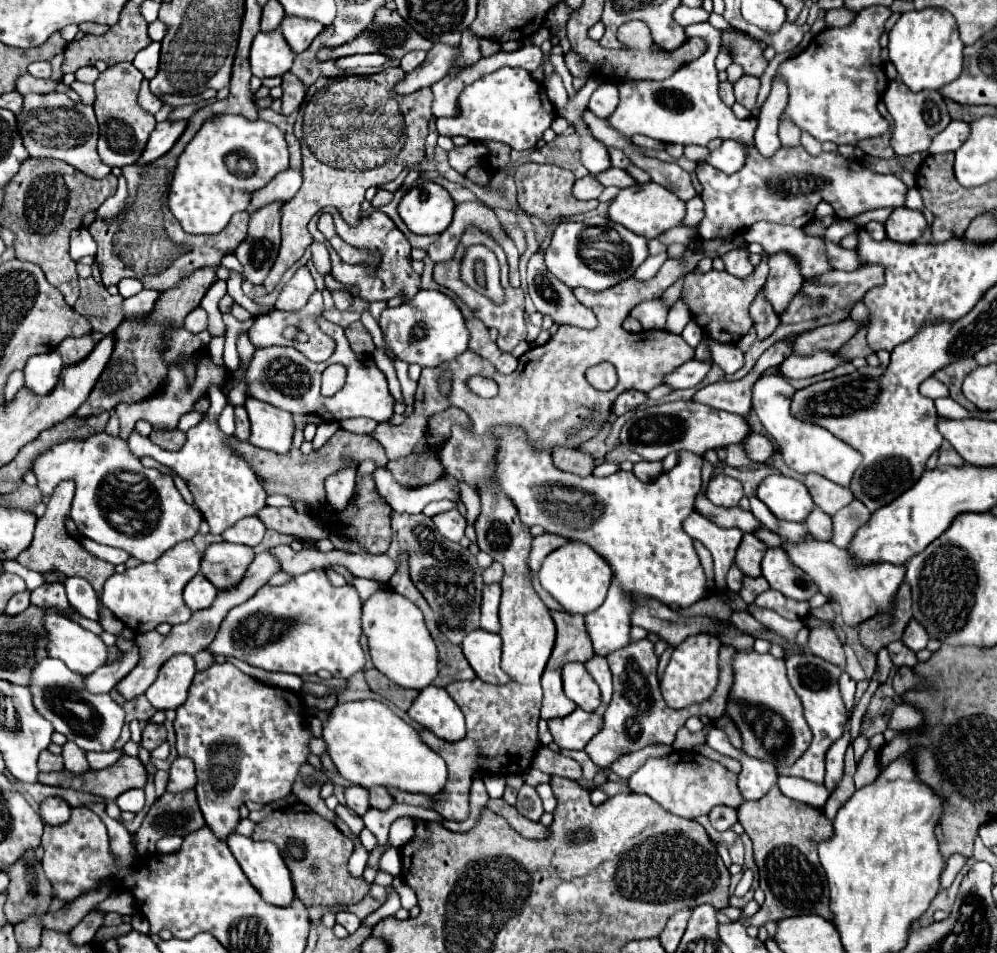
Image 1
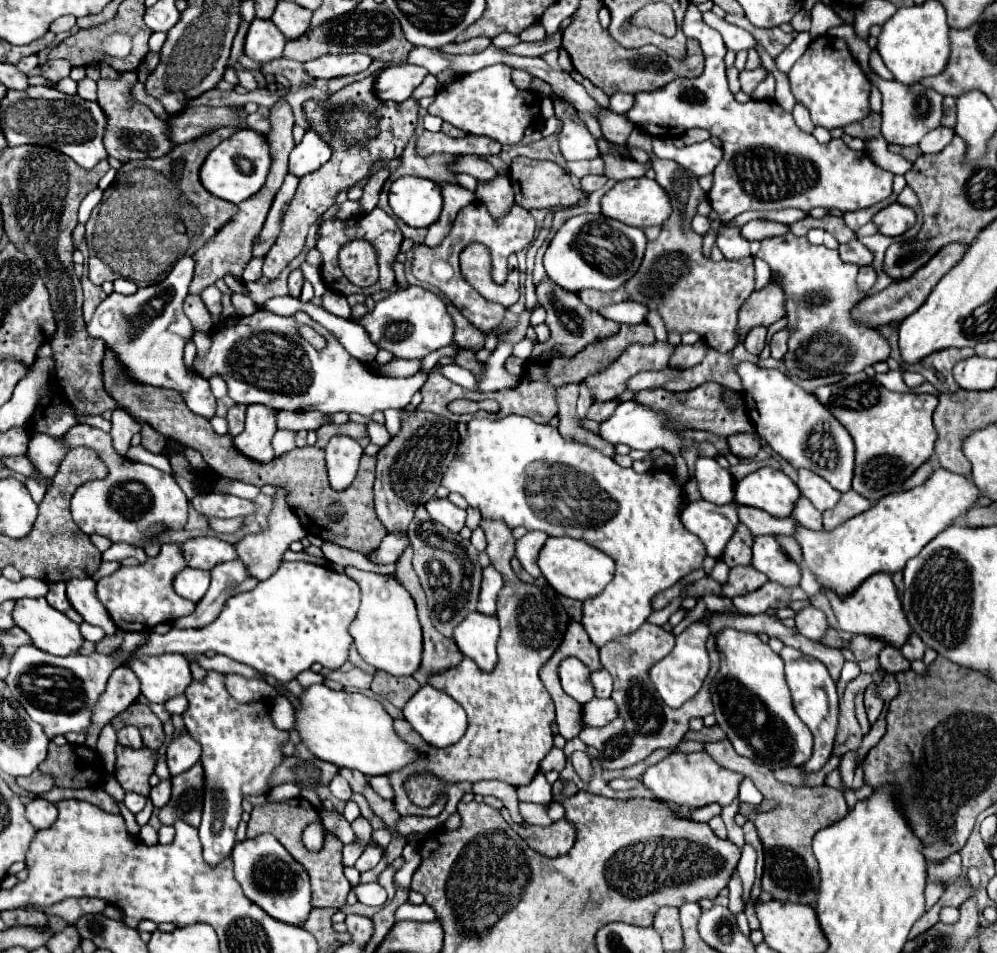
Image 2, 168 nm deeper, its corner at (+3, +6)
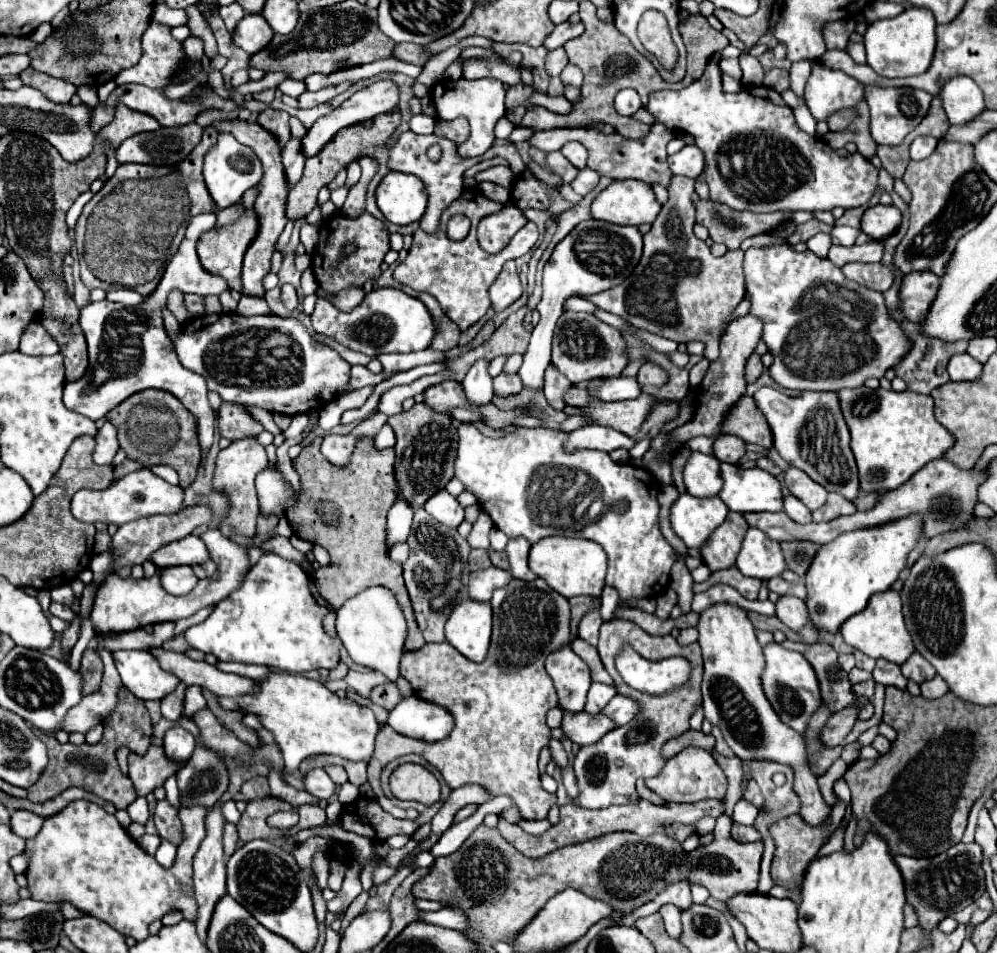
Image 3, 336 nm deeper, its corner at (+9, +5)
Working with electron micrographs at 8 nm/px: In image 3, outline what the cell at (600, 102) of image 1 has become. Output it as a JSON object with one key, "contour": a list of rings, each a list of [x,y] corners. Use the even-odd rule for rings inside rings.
{"contour":[[[622,89],[616,95],[616,111],[620,115],[634,115],[640,107],[642,107],[642,103],[640,103],[640,97],[634,89]]]}

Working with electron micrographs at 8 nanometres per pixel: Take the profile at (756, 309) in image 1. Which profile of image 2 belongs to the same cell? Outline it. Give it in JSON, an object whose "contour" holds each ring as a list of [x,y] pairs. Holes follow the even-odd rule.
{"contour":[[[756,326],[756,328],[752,328],[752,330],[748,332],[744,344],[746,344],[748,352],[760,354],[762,348],[764,348],[764,344],[766,344],[766,326]]]}

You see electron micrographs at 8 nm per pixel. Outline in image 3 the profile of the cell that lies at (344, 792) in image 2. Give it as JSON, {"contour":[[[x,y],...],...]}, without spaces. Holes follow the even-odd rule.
{"contour":[[[310,769],[302,781],[304,781],[304,791],[314,795],[316,799],[330,799],[334,795],[334,783],[324,769]]]}

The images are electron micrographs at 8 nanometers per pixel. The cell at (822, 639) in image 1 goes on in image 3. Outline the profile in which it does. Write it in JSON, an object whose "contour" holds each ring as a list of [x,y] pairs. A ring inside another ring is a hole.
{"contour":[[[784,595],[776,601],[776,617],[792,631],[800,631],[808,623],[806,603],[798,597]]]}

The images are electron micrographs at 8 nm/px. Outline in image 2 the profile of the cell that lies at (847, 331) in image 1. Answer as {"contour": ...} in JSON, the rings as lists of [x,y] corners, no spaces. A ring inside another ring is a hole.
{"contour":[[[952,242],[950,246],[944,246],[940,252],[934,254],[934,258],[922,266],[918,272],[914,272],[910,278],[900,280],[900,282],[892,282],[888,288],[884,288],[882,292],[874,294],[874,296],[866,296],[860,304],[856,304],[852,308],[852,318],[856,322],[860,322],[862,326],[880,326],[880,324],[890,324],[894,320],[904,320],[906,316],[910,316],[914,310],[918,310],[918,306],[928,298],[928,294],[932,292],[932,288],[938,284],[938,280],[956,264],[960,262],[960,256],[964,256],[968,250],[968,244],[962,242]]]}

